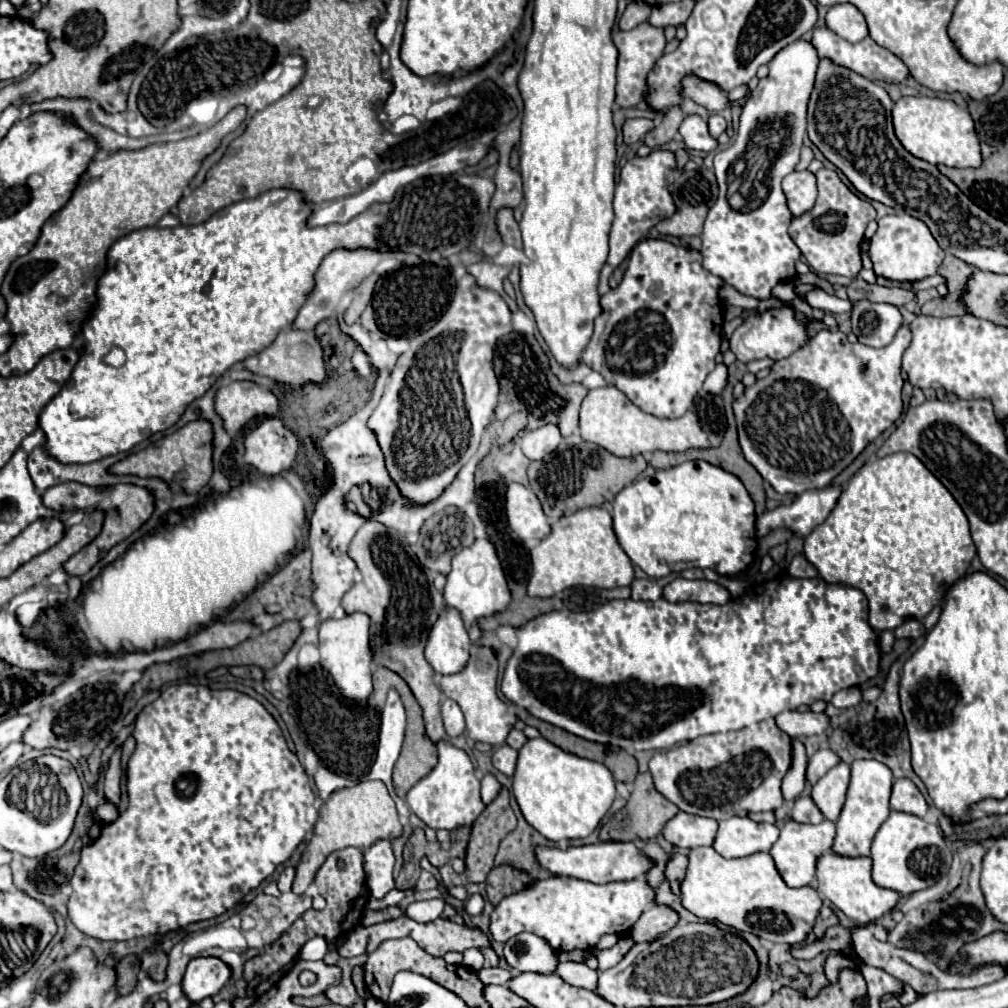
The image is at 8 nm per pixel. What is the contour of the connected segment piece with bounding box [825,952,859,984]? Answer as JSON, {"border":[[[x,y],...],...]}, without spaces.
{"border":[[[833,954],[833,956],[827,956],[827,962],[825,962],[825,976],[829,978],[831,984],[837,984],[837,978],[839,978],[839,972],[843,968],[853,968],[853,970],[859,970],[857,964],[851,960],[851,956],[847,954]]]}

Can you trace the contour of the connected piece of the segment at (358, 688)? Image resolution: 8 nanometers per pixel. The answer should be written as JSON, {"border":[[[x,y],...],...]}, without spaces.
{"border":[[[361,612],[345,616],[341,620],[327,620],[319,626],[319,654],[321,666],[333,678],[341,696],[367,702],[373,684],[371,684],[371,646],[369,646],[369,620]]]}

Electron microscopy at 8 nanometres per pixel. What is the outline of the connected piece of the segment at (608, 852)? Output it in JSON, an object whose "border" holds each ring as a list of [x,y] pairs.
{"border":[[[597,842],[591,846],[579,846],[579,848],[537,848],[537,858],[541,866],[555,874],[571,876],[571,878],[581,878],[589,880],[595,884],[607,884],[607,882],[619,882],[619,880],[635,880],[635,878],[645,878],[647,872],[655,866],[655,862],[641,852],[641,848],[633,842]]]}

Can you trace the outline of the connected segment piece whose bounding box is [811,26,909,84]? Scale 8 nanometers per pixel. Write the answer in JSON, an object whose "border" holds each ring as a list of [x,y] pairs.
{"border":[[[821,26],[821,28],[813,30],[811,44],[815,46],[821,60],[827,58],[833,64],[845,66],[845,68],[849,68],[849,70],[853,70],[853,72],[857,72],[857,74],[861,74],[861,76],[865,76],[869,80],[883,80],[883,82],[895,82],[897,84],[897,82],[903,82],[909,76],[909,68],[893,52],[879,46],[871,36],[863,38],[857,44],[851,44],[851,42],[839,38],[835,32],[831,32],[827,26]]]}

